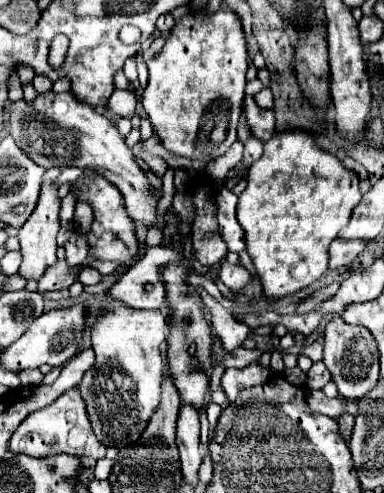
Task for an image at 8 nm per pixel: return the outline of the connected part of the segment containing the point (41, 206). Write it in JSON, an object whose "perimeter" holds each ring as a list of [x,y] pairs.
{"perimeter":[[[56,168],[56,170],[46,170],[44,172],[44,184],[42,184],[42,188],[40,188],[40,198],[38,198],[38,202],[36,202],[36,210],[28,216],[28,220],[26,220],[26,224],[20,228],[20,232],[18,232],[18,238],[20,238],[20,252],[22,252],[22,256],[24,256],[24,262],[22,262],[22,266],[20,266],[20,274],[26,278],[26,280],[30,280],[30,278],[34,278],[34,280],[38,280],[42,274],[44,274],[44,270],[50,266],[50,264],[54,264],[56,262],[56,248],[58,248],[58,244],[56,244],[56,234],[58,234],[58,230],[60,230],[60,196],[58,196],[58,176],[60,176],[60,168]]]}

